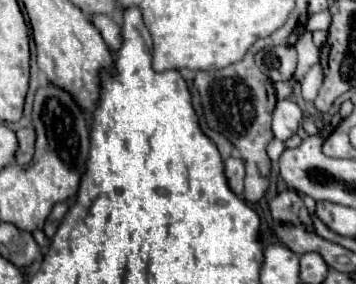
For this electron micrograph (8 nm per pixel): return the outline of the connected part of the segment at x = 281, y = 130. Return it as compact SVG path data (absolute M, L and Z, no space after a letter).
M289 99L277 101L277 107L273 111L273 133L275 133L275 137L279 141L285 141L291 135L295 135L301 119L303 119L303 113L301 113L297 103L293 103Z

